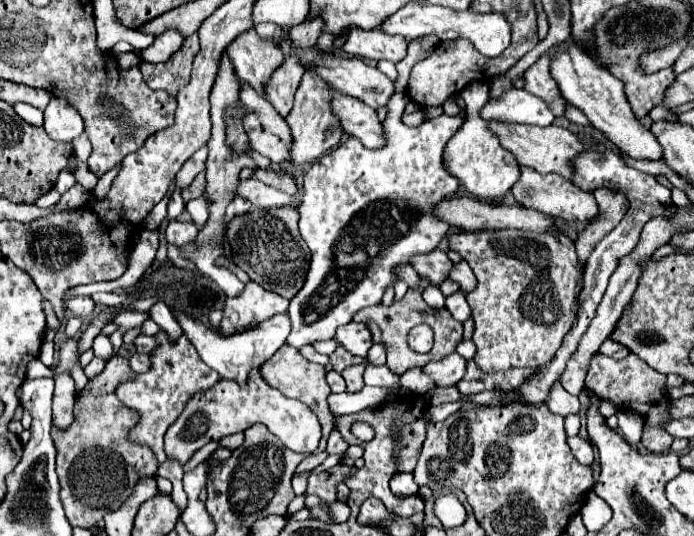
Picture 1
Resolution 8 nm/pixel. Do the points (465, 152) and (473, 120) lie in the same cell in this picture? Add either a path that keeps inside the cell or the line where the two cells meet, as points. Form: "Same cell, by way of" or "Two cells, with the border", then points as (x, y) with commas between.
Same cell, by way of (469, 136)

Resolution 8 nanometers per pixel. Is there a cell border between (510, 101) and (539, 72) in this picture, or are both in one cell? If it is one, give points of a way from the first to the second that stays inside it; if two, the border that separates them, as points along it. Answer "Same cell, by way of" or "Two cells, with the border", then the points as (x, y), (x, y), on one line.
Two cells, with the border (523, 89), (529, 92), (529, 94), (544, 100), (547, 108), (556, 117)

